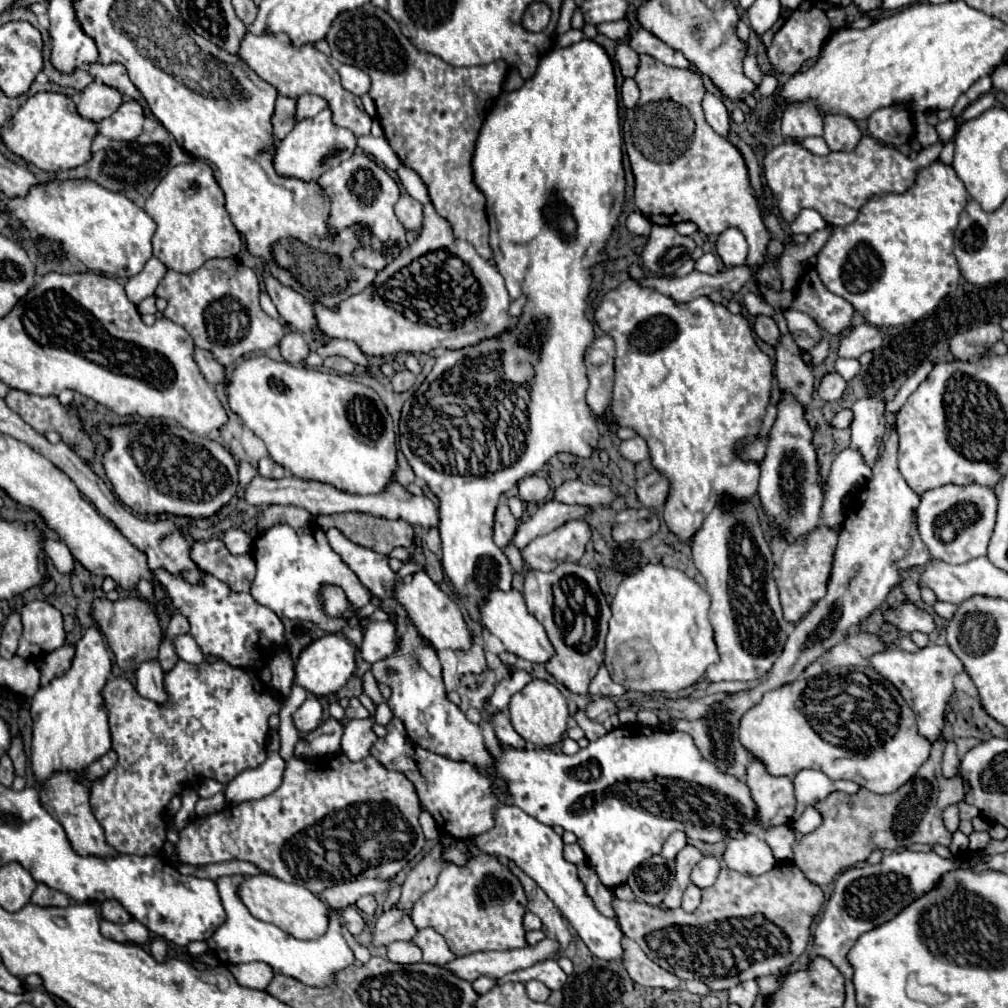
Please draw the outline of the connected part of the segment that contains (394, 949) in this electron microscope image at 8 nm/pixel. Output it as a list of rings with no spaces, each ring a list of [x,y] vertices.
[[[393,942],[387,946],[387,958],[395,964],[415,964],[421,962],[421,948],[413,942]]]

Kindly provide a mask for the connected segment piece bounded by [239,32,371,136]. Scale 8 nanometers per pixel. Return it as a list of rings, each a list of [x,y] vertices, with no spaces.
[[[247,32],[239,54],[249,64],[249,68],[253,68],[253,72],[257,72],[261,80],[273,84],[281,96],[289,96],[293,100],[297,100],[303,94],[319,96],[327,102],[327,108],[333,112],[333,124],[341,128],[349,128],[355,136],[365,136],[371,132],[371,116],[357,104],[357,96],[341,86],[339,74],[331,68],[327,56],[321,54],[317,48],[313,46],[295,48],[285,34],[255,36]]]

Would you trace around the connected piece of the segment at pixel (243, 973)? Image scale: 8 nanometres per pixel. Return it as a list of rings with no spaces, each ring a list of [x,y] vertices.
[[[249,962],[249,964],[235,964],[229,966],[229,970],[233,972],[235,980],[245,986],[245,988],[255,988],[255,990],[265,990],[269,986],[269,982],[273,980],[273,968],[269,968],[269,964],[265,962]]]

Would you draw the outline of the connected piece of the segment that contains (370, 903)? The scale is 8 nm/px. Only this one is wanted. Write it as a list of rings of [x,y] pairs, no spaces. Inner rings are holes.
[[[361,896],[361,898],[355,902],[355,906],[357,906],[361,912],[365,912],[365,914],[375,914],[375,910],[377,910],[377,902],[375,902],[373,896]]]

